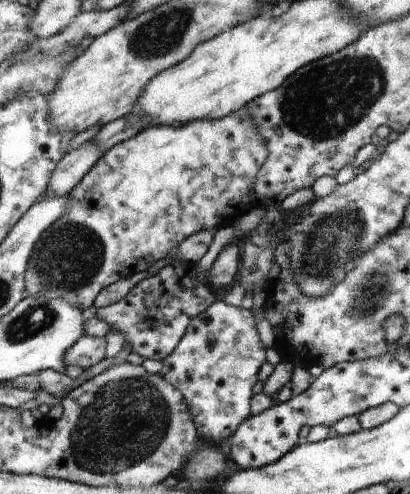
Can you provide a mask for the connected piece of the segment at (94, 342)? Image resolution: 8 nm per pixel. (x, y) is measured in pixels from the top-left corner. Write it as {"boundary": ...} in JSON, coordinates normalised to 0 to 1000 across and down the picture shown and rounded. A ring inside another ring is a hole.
{"boundary":[[[202,678],[161,711],[156,739],[193,741],[202,749],[234,739],[259,723],[261,690],[256,682],[210,682]]]}

